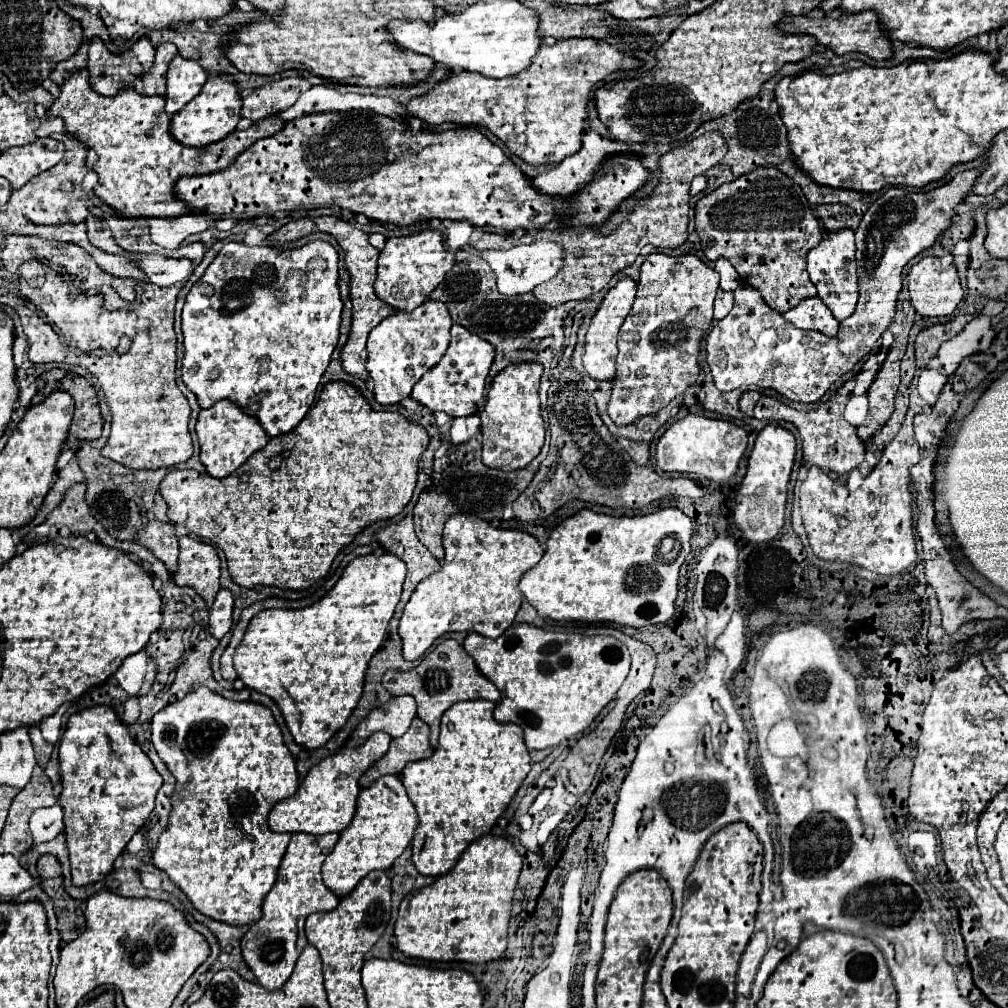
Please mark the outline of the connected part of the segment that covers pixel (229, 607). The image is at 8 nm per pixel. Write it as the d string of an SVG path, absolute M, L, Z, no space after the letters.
M221 589L209 611L209 631L215 639L221 639L233 625L233 595L229 589Z

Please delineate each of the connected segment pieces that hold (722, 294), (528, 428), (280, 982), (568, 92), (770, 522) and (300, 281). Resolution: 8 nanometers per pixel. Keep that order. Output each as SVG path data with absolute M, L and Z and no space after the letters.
M717 291L717 299L715 299L715 313L713 313L713 319L723 319L733 307L733 293L727 293L727 291Z
M521 363L519 367L505 367L491 383L491 389L487 393L487 401L483 407L481 417L481 435L483 435L483 463L491 469L501 471L517 471L527 467L541 451L543 439L545 439L545 427L543 417L539 411L539 379L541 379L543 367L539 363Z
M339 833L291 835L291 841L279 865L279 875L273 891L269 891L269 895L265 897L263 917L255 921L241 939L243 959L265 989L281 989L291 977L295 961L307 945L307 939L303 935L303 923L307 915L315 911L331 911L339 905L339 897L329 891L321 879L321 865L329 851L335 847L337 839Z
M561 39L551 47L541 45L531 67L519 75L491 79L461 71L439 83L431 93L411 99L407 111L431 125L449 121L487 127L525 163L555 165L581 149L581 137L587 131L589 93L595 85L615 71L639 65L639 59L627 57L601 39Z
M767 425L757 435L755 447L749 455L747 475L737 491L737 505L733 511L739 529L745 533L749 541L755 541L755 543L769 541L783 527L787 485L793 469L793 459L795 459L795 437L787 429L779 425Z
M235 241L225 243L225 247L215 257L215 261L207 267L205 275L191 287L191 291L185 299L185 307L183 307L185 341L183 341L183 359L181 359L181 379L187 385L187 389L195 393L201 409L209 409L217 401L229 399L229 401L237 403L247 415L255 417L269 437L289 433L301 423L301 419L307 415L307 411L311 409L311 405L315 401L317 385L331 361L331 353L339 339L339 323L341 323L343 303L339 297L339 287L337 287L337 279L339 279L337 263L339 263L337 251L325 241L313 241L301 249L291 249L291 251L281 251L281 249L271 249L271 247L249 247L245 243L235 243Z

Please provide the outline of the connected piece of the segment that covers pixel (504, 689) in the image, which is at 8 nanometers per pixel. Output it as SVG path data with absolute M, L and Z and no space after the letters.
M527 623L509 627L497 639L487 639L487 637L481 637L479 633L469 633L463 647L475 659L479 671L489 681L493 681L501 691L501 701L495 705L495 719L499 723L519 725L525 731L525 743L529 749L555 747L561 741L577 733L583 733L593 723L593 719L601 713L601 709L615 697L631 667L631 657L627 647L615 637L551 633Z

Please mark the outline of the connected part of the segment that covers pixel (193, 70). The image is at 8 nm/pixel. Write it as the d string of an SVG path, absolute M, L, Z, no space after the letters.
M177 55L167 71L167 95L165 95L165 113L175 115L181 111L193 97L201 93L201 87L207 81L205 69L191 59Z

